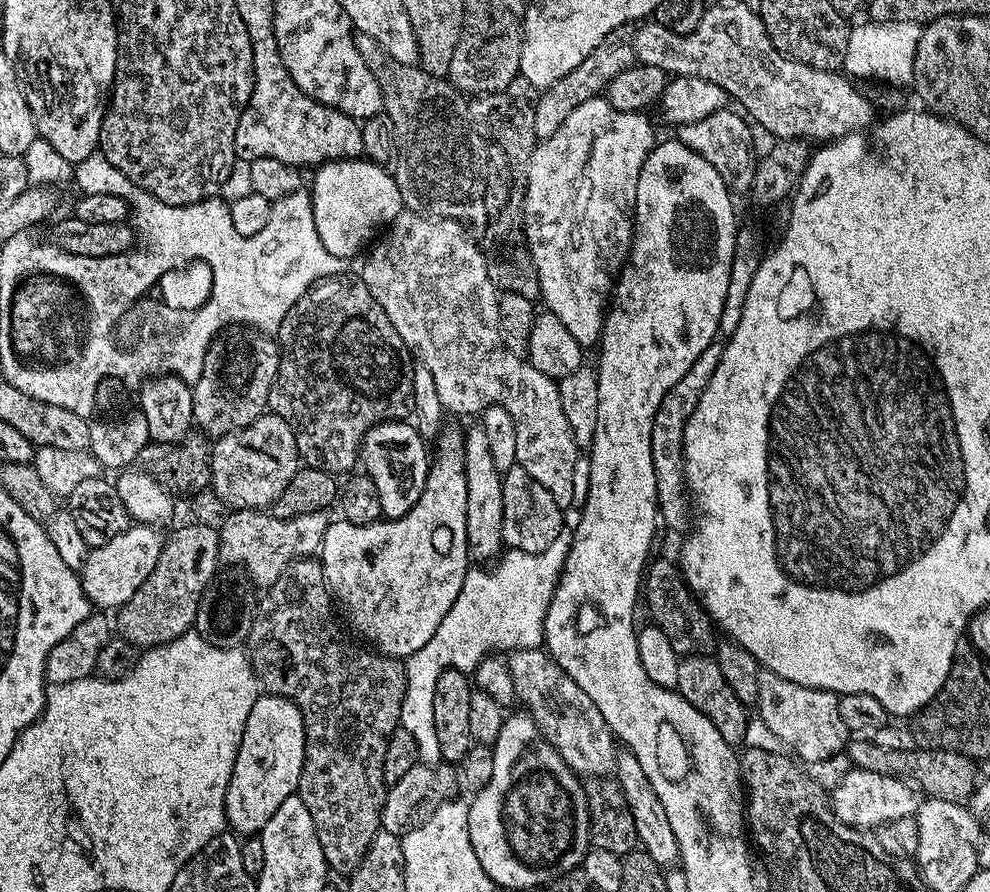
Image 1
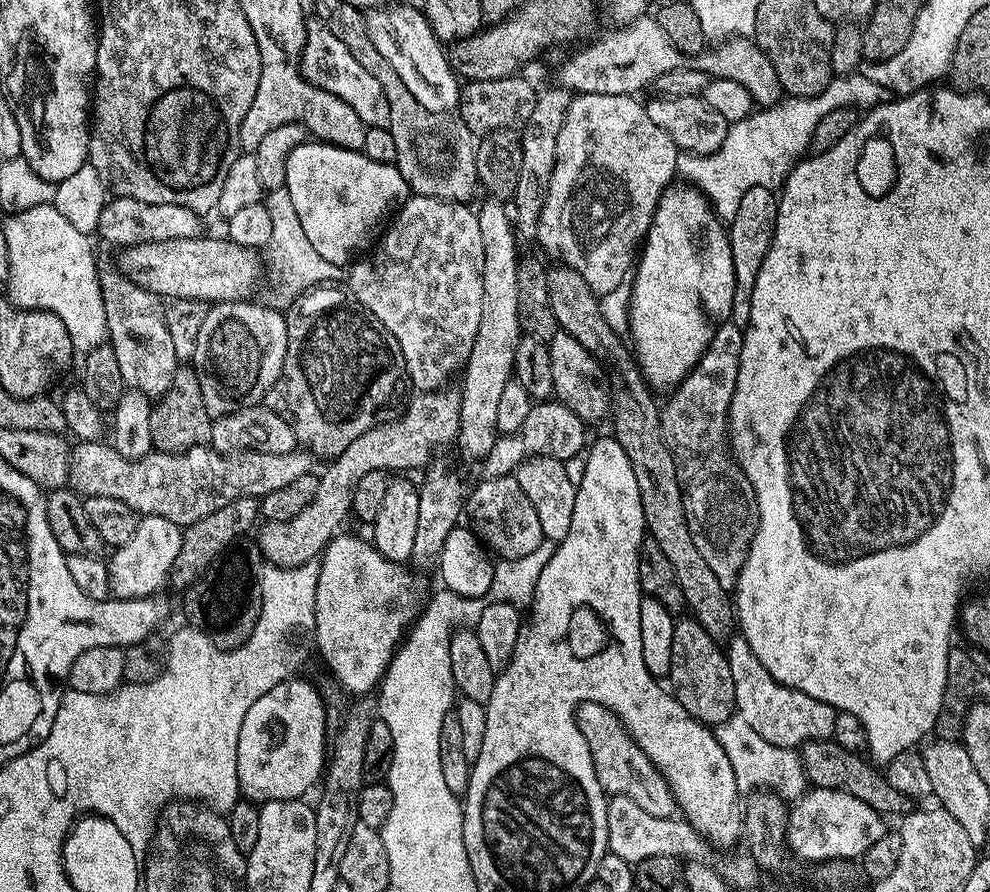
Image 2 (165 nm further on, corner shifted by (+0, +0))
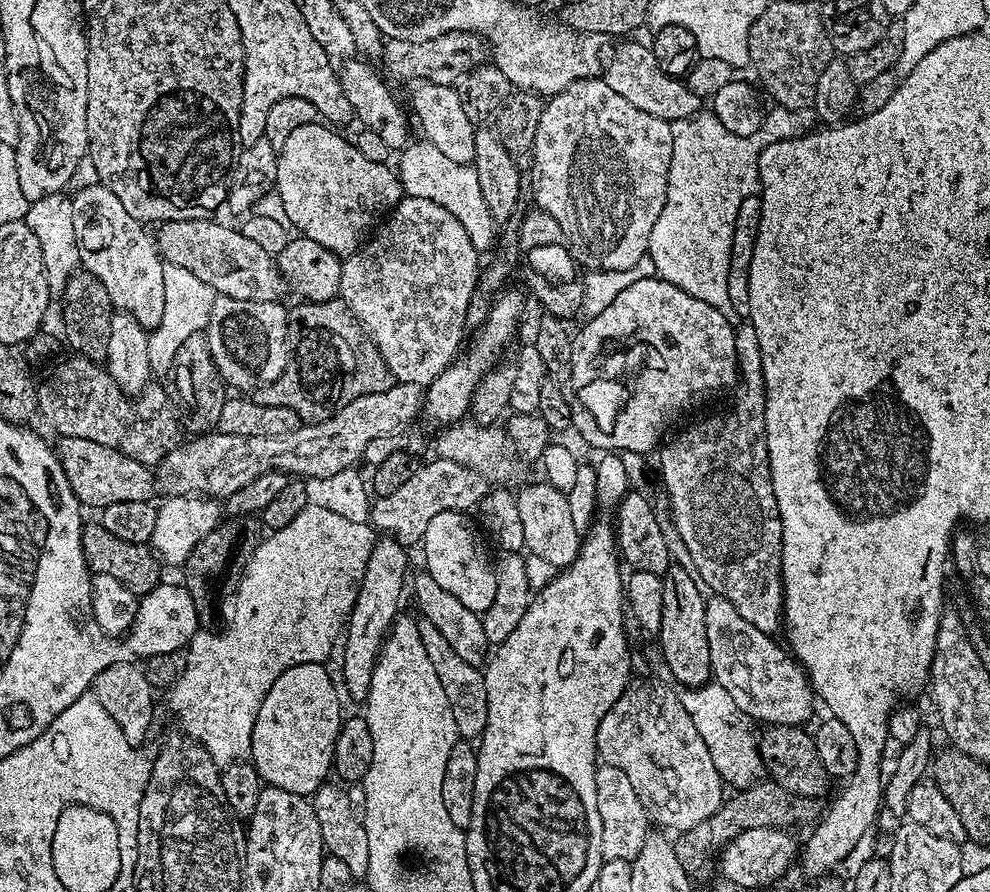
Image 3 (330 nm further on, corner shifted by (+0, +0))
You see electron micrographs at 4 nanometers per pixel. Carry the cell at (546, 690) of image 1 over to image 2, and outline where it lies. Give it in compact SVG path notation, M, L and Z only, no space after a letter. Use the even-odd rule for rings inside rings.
M583 700L576 706L574 715L578 730L582 730L582 738L586 738L586 746L590 750L590 758L598 774L598 782L604 787L605 793L630 798L638 802L642 810L647 810L658 818L672 816L677 811L676 799L668 789L664 775L632 741L632 735L624 729L624 724L609 708L598 702Z

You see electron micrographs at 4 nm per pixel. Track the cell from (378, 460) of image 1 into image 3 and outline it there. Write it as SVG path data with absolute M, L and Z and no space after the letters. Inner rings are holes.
M380 538L375 541L364 576L360 579L356 601L346 617L346 631L342 636L344 661L340 664L340 672L344 675L342 688L345 693L348 691L360 702L367 701L376 660L379 659L384 641L401 611L400 595L404 592L404 575L408 572L408 552L409 549L405 545L391 538Z

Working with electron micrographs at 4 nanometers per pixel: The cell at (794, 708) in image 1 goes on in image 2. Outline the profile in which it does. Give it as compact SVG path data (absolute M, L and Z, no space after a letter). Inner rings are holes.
M733 635L727 641L726 655L730 662L730 674L734 674L734 694L736 695L737 713L746 719L768 742L774 746L799 749L811 740L831 740L835 730L837 711L802 690L788 688L768 673L766 666L752 652L743 635Z

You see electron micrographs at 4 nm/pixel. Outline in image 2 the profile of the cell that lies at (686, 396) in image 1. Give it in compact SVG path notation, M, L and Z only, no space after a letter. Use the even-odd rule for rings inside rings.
M729 322L716 327L714 338L710 338L710 346L706 346L702 358L697 361L686 379L671 389L669 396L672 397L666 402L663 401L660 409L662 434L666 438L666 446L670 446L670 454L674 454L674 466L678 470L690 538L694 538L694 546L698 546L698 551L701 552L702 558L706 558L710 570L714 570L718 582L722 582L722 586L729 590L736 587L736 579L748 557L748 548L752 545L756 527L760 525L754 486L748 481L730 451L728 430L728 411L738 382L738 362L743 341L743 328Z

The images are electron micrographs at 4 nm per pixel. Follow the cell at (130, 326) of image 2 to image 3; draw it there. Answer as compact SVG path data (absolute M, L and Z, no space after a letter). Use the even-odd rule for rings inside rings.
M101 183L77 191L72 196L72 205L74 234L83 271L106 286L113 305L119 311L129 312L147 330L155 328L160 320L161 305L158 302L164 298L162 274L165 261L149 229L130 218L118 197Z

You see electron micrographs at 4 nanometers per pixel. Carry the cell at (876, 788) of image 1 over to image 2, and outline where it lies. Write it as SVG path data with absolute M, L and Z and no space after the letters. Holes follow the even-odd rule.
M813 787L791 805L786 843L804 862L855 861L884 836L884 823L885 817L862 802L862 798L854 798L837 788Z

